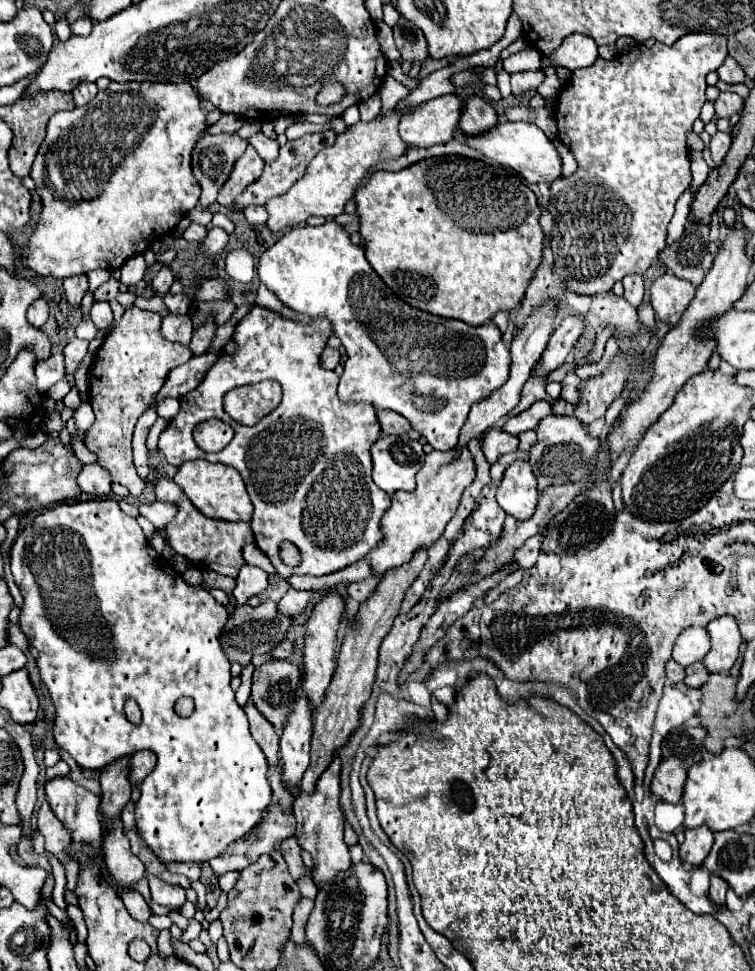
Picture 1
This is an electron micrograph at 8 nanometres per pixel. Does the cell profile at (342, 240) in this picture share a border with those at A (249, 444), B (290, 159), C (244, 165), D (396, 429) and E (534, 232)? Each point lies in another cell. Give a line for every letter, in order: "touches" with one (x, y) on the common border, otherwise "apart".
A: touches (350, 401)
B: apart
C: apart
D: touches (398, 413)
E: touches (412, 305)

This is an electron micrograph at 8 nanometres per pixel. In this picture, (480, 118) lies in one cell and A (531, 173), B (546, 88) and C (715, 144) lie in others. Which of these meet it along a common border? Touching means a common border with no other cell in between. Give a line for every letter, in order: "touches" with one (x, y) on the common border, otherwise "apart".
A: touches (482, 133)
B: apart
C: apart

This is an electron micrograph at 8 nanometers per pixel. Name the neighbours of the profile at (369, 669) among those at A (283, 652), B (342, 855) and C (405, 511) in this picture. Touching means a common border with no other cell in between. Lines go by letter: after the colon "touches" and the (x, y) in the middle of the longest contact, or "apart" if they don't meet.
A: apart
B: touches (318, 779)
C: touches (404, 563)

